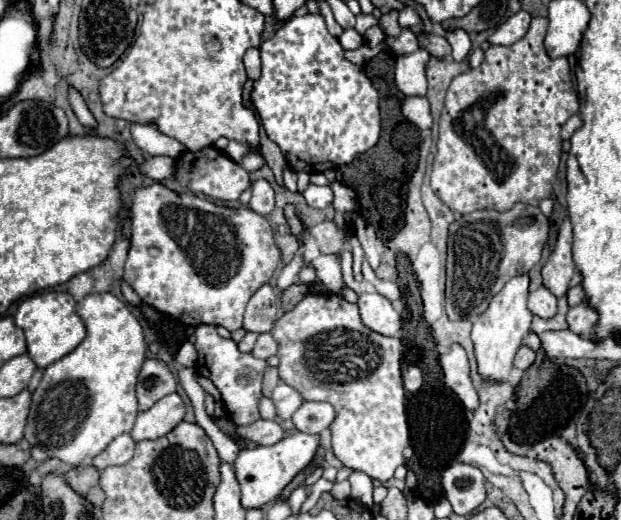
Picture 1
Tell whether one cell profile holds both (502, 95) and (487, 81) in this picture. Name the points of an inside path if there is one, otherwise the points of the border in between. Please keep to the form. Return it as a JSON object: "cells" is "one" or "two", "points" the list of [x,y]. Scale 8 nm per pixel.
{"cells":"one","points":[[494,89]]}

